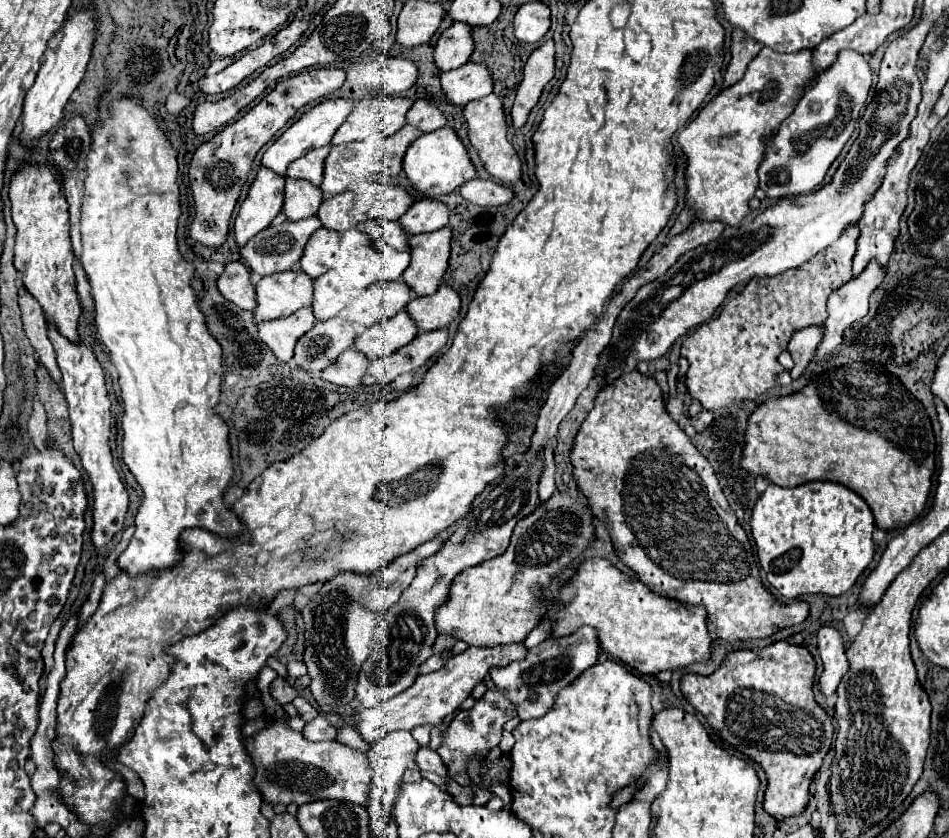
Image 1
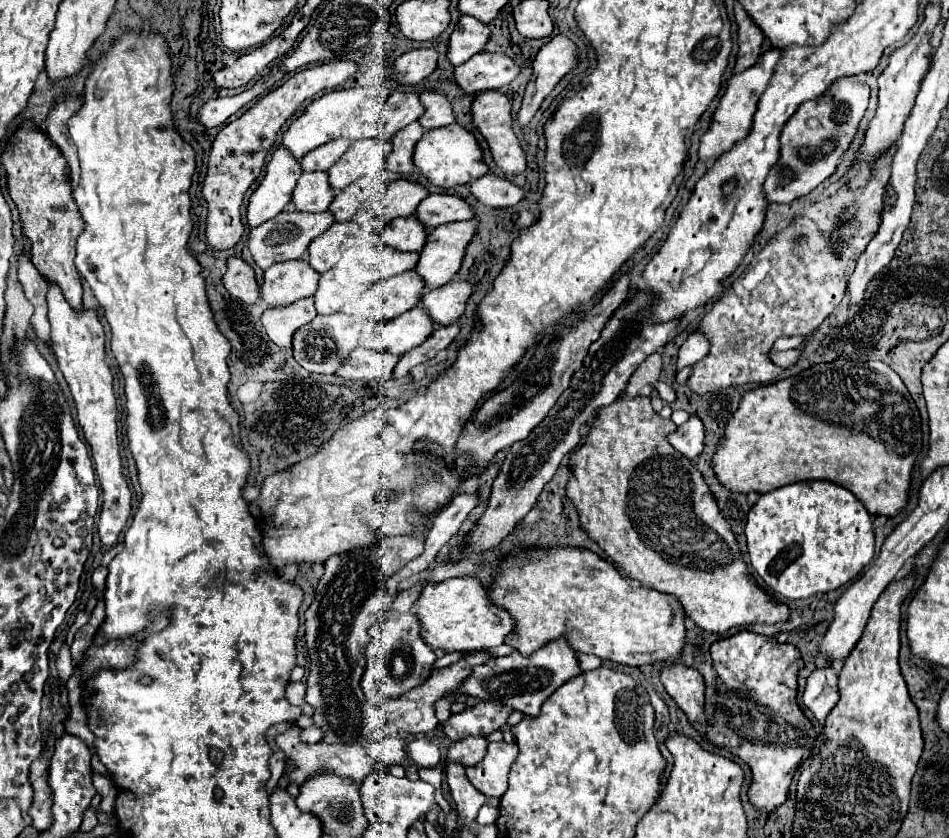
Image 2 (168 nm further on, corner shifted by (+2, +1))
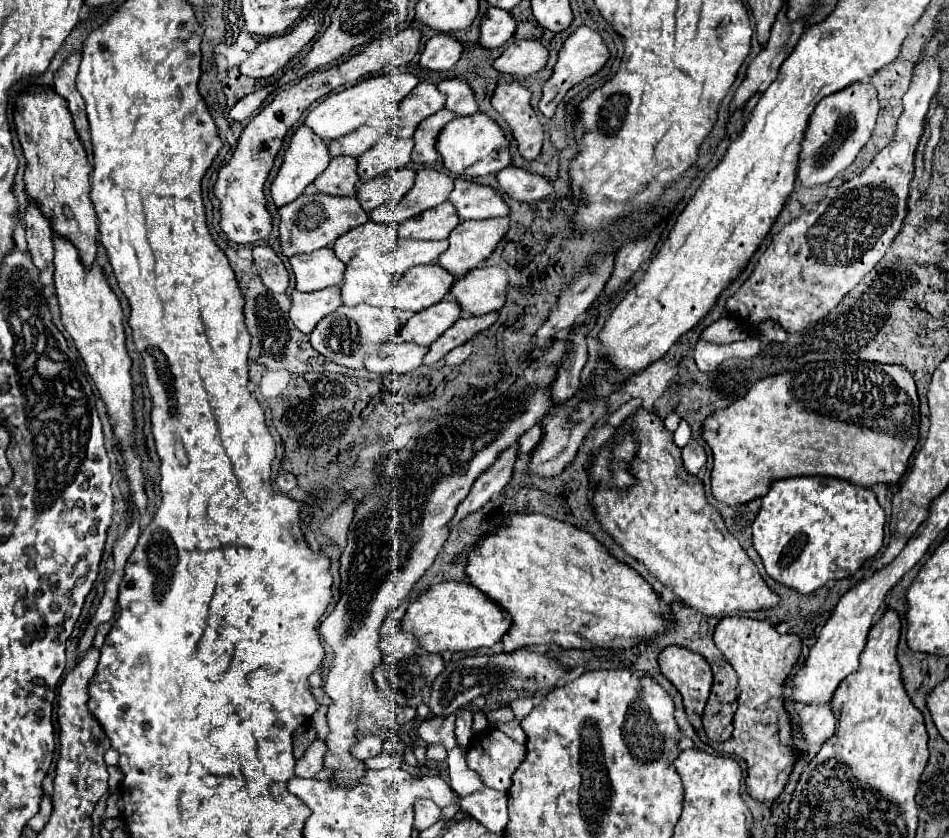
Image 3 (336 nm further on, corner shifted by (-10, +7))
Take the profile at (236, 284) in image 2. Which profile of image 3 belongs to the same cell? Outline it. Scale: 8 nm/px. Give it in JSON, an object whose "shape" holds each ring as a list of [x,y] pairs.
{"shape":[[[255,246],[253,248],[253,266],[269,292],[285,292],[289,284],[287,270],[281,258],[269,246]]]}

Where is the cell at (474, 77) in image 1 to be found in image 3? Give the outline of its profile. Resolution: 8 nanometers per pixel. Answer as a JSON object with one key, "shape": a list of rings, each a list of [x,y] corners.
{"shape":[[[517,40],[495,58],[493,68],[501,74],[531,76],[547,64],[547,48],[535,40]]]}

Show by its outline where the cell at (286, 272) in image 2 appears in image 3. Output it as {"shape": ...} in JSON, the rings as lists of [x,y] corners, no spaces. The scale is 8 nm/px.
{"shape":[[[321,248],[311,254],[297,254],[289,258],[295,290],[317,292],[333,284],[341,284],[345,264],[333,254],[331,248]]]}

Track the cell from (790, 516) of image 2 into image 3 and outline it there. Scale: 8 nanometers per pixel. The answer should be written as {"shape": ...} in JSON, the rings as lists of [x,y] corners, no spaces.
{"shape":[[[831,476],[785,478],[773,482],[771,490],[761,498],[761,510],[753,522],[753,546],[773,580],[801,594],[811,594],[829,580],[853,576],[869,558],[873,558],[883,546],[883,528],[885,512],[879,506],[873,490]]]}

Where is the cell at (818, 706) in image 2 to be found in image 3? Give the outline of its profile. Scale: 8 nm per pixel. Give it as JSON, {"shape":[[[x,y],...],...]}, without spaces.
{"shape":[[[831,700],[821,706],[803,706],[799,710],[801,732],[809,742],[809,750],[819,748],[829,736],[833,736],[837,726],[837,716],[833,714]]]}

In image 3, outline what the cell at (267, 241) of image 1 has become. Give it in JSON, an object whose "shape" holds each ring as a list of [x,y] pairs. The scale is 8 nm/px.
{"shape":[[[315,192],[309,196],[301,194],[291,204],[285,204],[283,208],[279,208],[279,216],[281,216],[279,244],[281,244],[281,254],[287,258],[331,246],[341,234],[369,220],[367,212],[359,206],[357,198],[341,198],[341,196],[329,196],[321,192]]]}

